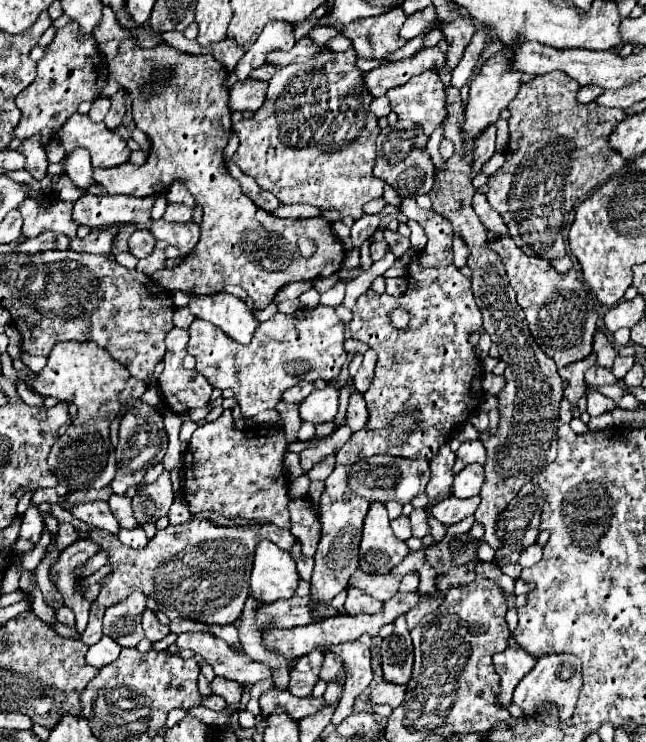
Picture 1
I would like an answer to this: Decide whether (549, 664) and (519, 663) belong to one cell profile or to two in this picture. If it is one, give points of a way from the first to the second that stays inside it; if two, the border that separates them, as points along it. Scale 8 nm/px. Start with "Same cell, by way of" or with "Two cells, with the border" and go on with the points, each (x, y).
Two cells, with the border (513, 704), (513, 694), (518, 683), (536, 666), (537, 658)

